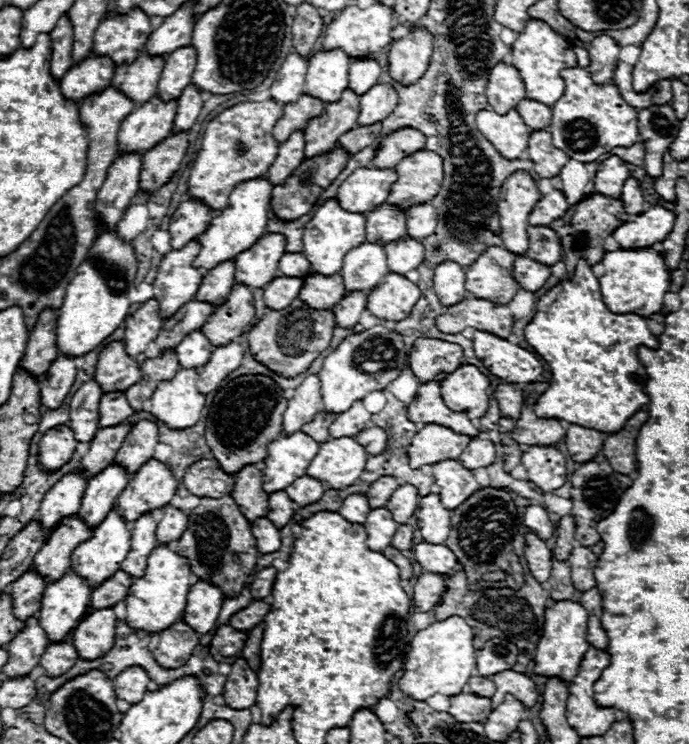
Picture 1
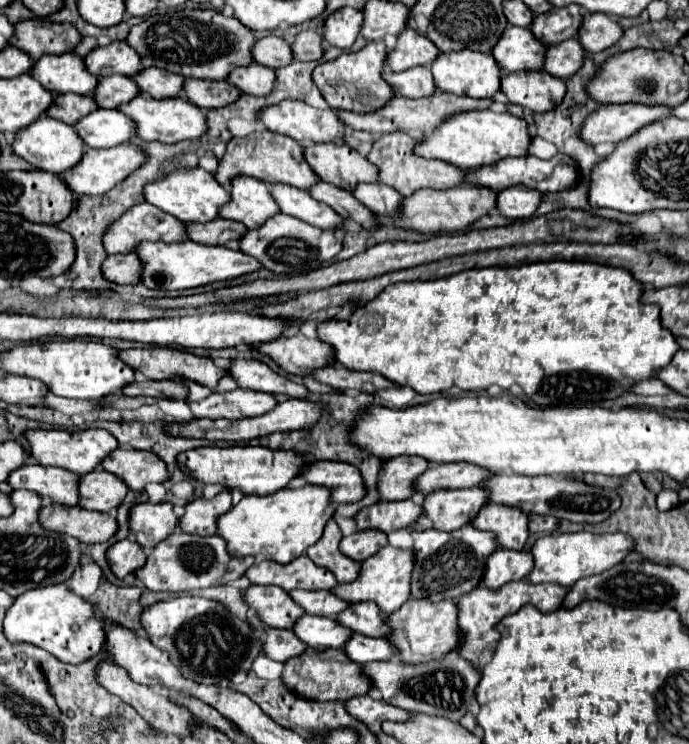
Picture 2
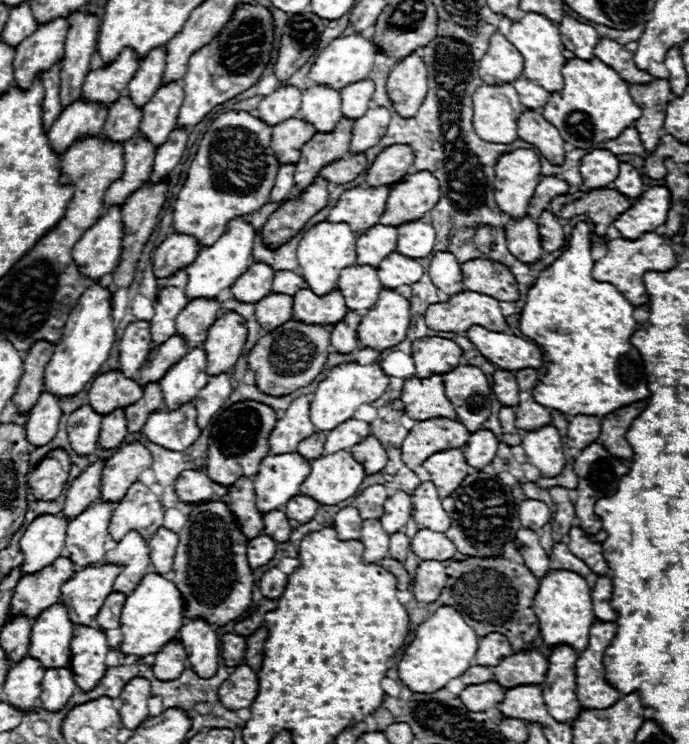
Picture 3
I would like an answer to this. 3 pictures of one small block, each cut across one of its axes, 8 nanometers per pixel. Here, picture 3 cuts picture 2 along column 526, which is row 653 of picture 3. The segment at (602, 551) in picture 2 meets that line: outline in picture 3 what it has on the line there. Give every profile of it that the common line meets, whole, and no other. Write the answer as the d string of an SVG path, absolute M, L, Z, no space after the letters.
M550 570L548 576L540 580L540 588L534 598L534 612L540 622L542 640L548 648L554 648L556 644L568 644L576 654L580 654L588 646L588 630L596 622L596 616L592 610L590 588L576 572Z

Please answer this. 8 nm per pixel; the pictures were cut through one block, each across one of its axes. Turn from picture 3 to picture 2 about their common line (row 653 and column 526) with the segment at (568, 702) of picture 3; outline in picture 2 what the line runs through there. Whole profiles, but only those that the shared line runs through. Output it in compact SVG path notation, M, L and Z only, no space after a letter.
M498 548L490 554L486 562L486 572L484 572L484 584L486 588L500 588L510 580L524 580L524 576L532 570L532 554L530 552L516 552L516 550L506 550Z

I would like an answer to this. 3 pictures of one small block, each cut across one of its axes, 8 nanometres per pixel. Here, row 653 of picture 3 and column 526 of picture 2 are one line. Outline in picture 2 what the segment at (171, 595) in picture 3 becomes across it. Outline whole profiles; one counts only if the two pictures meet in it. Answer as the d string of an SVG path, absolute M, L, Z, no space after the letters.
M476 110L456 114L454 118L442 122L432 134L424 136L424 144L416 146L416 154L424 158L446 160L462 170L476 170L482 166L492 166L502 158L528 156L530 144L532 134L528 132L526 120L494 110Z

